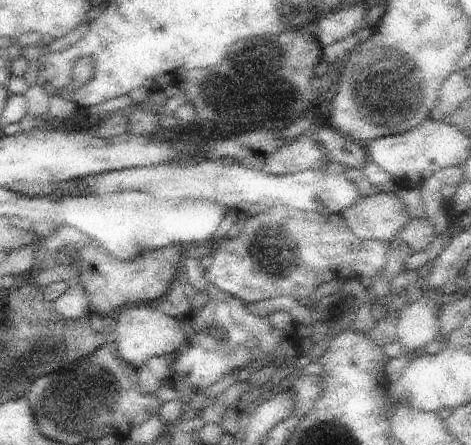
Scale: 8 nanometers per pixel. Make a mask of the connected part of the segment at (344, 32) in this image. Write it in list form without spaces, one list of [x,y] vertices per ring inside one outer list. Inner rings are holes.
[[[364,5],[339,6],[331,10],[316,23],[316,40],[321,49],[331,46],[333,42],[342,40],[350,34],[367,26],[368,11]]]

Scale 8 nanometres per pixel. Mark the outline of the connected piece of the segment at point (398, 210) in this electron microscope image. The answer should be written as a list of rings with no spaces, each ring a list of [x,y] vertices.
[[[386,191],[362,197],[340,214],[360,240],[374,238],[386,244],[401,234],[412,219],[402,199]]]

